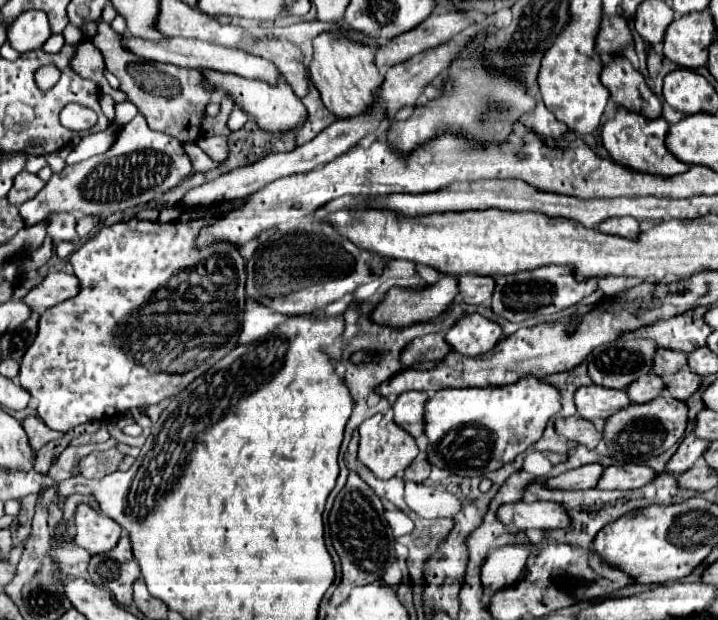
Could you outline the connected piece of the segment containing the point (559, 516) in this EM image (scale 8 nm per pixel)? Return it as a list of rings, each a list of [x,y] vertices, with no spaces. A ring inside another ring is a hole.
[[[515,501],[497,509],[497,519],[517,531],[525,529],[557,529],[569,525],[565,507],[553,501]]]

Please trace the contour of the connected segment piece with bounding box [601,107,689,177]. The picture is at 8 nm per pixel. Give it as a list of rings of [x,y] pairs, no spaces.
[[[617,109],[615,119],[607,121],[603,125],[603,145],[609,151],[611,159],[623,167],[629,167],[639,173],[651,173],[651,175],[661,175],[661,177],[671,177],[685,173],[689,169],[687,163],[679,161],[665,145],[665,137],[669,131],[669,123],[665,119],[655,119],[649,121],[643,115],[629,113],[625,109]]]

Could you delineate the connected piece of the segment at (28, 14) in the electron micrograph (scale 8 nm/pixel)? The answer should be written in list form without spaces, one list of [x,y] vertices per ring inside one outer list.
[[[25,11],[7,27],[7,39],[19,53],[43,47],[51,35],[53,33],[45,11]]]

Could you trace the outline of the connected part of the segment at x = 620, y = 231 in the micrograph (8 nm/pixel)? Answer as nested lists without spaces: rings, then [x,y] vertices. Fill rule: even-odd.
[[[611,217],[609,221],[603,221],[599,229],[601,233],[611,233],[611,235],[633,239],[639,235],[639,221],[633,217]]]

